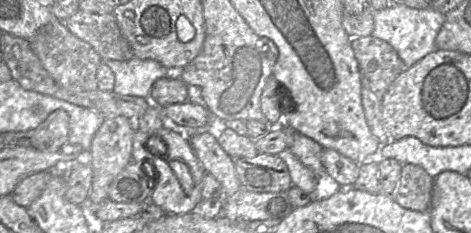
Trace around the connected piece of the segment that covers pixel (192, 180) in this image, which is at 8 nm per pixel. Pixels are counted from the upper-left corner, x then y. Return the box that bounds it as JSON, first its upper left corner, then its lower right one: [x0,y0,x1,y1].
[132,126,206,214]

